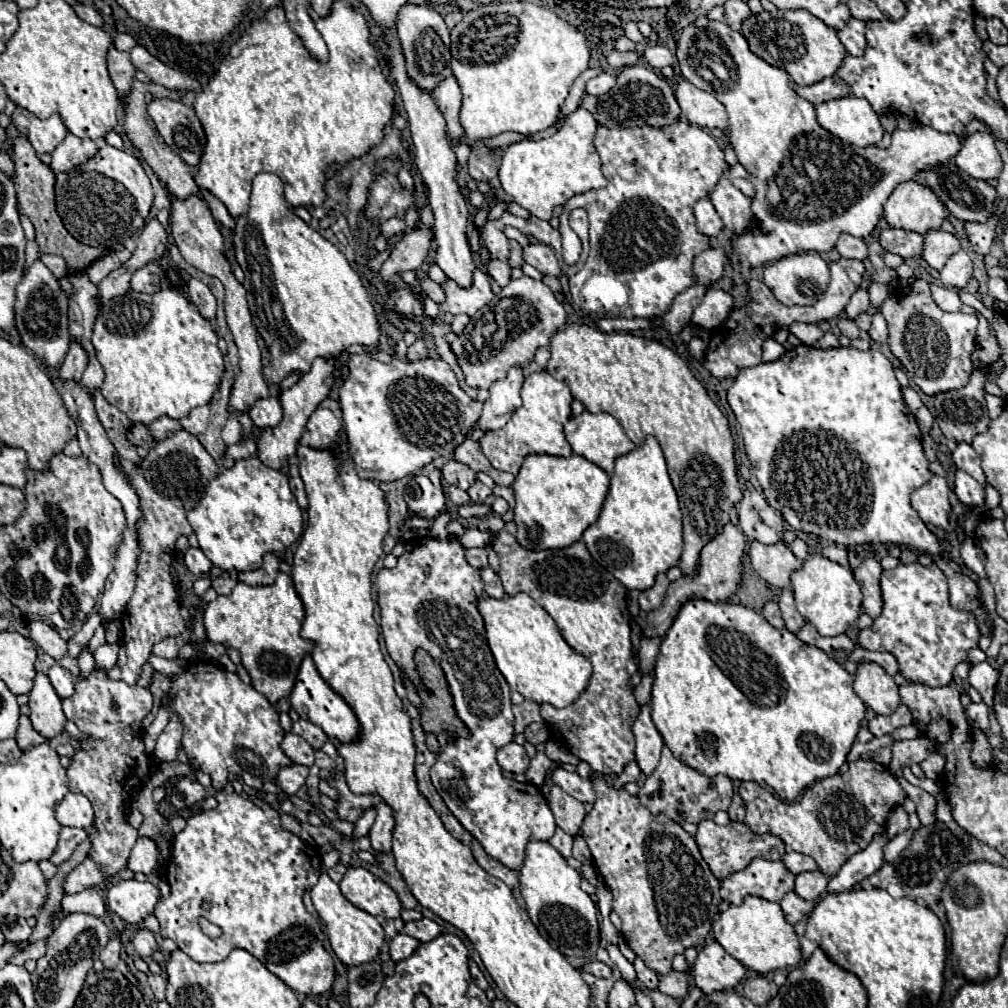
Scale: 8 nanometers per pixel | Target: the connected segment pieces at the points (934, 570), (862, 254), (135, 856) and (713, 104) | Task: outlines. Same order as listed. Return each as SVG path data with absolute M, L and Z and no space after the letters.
M898 564L892 570L882 572L882 598L884 598L884 608L882 614L874 620L872 628L860 630L858 644L866 650L884 650L896 656L900 664L900 674L912 682L926 684L926 686L948 686L952 682L952 672L954 668L966 660L966 652L974 646L978 646L980 632L976 618L970 612L964 610L954 610L948 600L948 582L944 572L932 564L928 568L916 564Z
M840 234L838 242L836 242L836 250L844 258L858 258L858 260L866 258L866 244L864 244L864 240L862 238L854 238L850 234Z
M138 838L138 842L134 844L130 858L128 858L128 868L132 872L142 872L142 874L152 874L158 866L158 856L160 850L156 846L154 840L150 838Z
M682 80L676 86L676 100L690 124L696 124L700 128L728 130L726 108L712 94L702 92L688 80Z

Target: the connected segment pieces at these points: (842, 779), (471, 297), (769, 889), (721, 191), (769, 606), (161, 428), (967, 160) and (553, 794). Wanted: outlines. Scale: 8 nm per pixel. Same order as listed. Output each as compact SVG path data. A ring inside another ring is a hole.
M856 760L846 774L818 780L794 802L776 798L756 782L740 782L740 796L746 806L746 824L754 832L780 836L786 852L812 856L826 876L836 874L850 856L864 850L876 834L882 834L888 812L906 800L906 792L890 770L872 760Z
M476 268L474 272L474 280L472 280L470 288L458 288L458 284L454 284L454 280L444 280L442 290L446 294L446 300L442 304L438 304L440 316L432 318L434 324L444 322L444 318L442 318L444 312L472 316L472 314L476 314L476 310L480 310L494 298L492 290L490 290L488 276L484 272L480 272L479 268Z
M754 858L750 866L734 872L722 880L720 896L730 904L742 904L744 896L760 896L770 902L780 902L782 896L794 890L794 874L784 866L782 860L772 862L764 858Z
M730 142L726 144L724 152L726 152L726 168L724 168L724 174L720 176L720 182L716 184L714 192L710 194L710 200L716 208L716 212L722 216L726 228L732 228L736 234L746 234L746 232L758 228L758 222L754 220L754 212L750 208L752 200L748 196L744 196L738 188L734 188L728 180L728 168L732 164L736 164L736 156L734 156Z
M766 602L766 606L764 606L764 618L766 618L772 626L776 626L776 628L782 628L782 626L784 626L784 620L782 620L782 616L780 616L780 608L778 608L776 602Z
M162 416L162 418L146 424L146 428L148 428L148 432L154 436L154 440L164 440L164 438L172 436L174 432L178 432L182 426L180 426L178 420L172 420L172 418L168 418L168 416Z
M976 132L968 136L954 162L972 178L994 180L1002 172L1002 158L990 132Z
M552 784L550 788L550 796L548 796L548 806L554 812L556 824L570 836L576 836L582 820L586 816L584 812L584 804L576 798L572 798L570 794L566 794L562 788L558 788L556 784Z

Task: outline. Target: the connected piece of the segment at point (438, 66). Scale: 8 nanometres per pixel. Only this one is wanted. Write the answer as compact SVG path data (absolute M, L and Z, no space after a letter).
M406 4L398 12L396 20L398 36L402 42L402 52L406 60L406 72L424 92L434 92L434 88L452 74L450 70L450 32L444 18L430 6Z

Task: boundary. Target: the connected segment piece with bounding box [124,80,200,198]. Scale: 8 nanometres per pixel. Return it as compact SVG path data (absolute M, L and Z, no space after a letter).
M136 80L132 86L132 92L128 94L128 98L124 98L124 102L126 102L126 106L124 106L124 130L128 132L132 144L140 150L146 164L154 170L158 180L168 188L168 192L172 192L178 198L186 198L190 194L200 196L200 190L192 178L192 168L188 164L184 164L184 160L168 148L168 144L162 140L162 136L158 136L158 130L154 128L154 122L150 120L150 116L146 112L146 102L144 102L146 92L148 92L148 84Z

